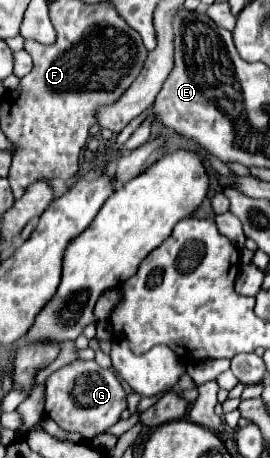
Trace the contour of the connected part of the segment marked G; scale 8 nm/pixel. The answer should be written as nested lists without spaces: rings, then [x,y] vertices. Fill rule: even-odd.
[[[76,360],[52,372],[46,380],[46,414],[66,432],[76,432],[84,438],[104,434],[120,420],[126,408],[126,392],[114,370],[104,370],[96,360]]]

